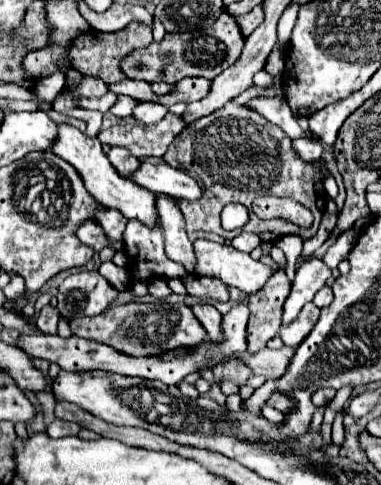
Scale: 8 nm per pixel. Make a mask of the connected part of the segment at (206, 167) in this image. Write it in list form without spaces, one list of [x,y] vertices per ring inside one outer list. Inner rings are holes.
[[[226,103],[222,109],[186,125],[186,129],[174,139],[172,147],[166,151],[164,159],[172,167],[190,173],[194,179],[198,179],[198,185],[204,189],[204,197],[200,201],[180,203],[180,211],[186,219],[188,233],[212,231],[224,239],[234,239],[242,231],[252,231],[266,243],[272,243],[288,233],[296,233],[302,239],[308,239],[316,233],[318,223],[324,215],[324,207],[328,201],[328,195],[324,191],[324,179],[330,177],[326,163],[322,159],[306,163],[292,147],[290,137],[282,133],[282,129],[270,125],[270,121],[266,121],[260,113],[244,105]],[[260,195],[290,197],[294,201],[300,201],[314,215],[312,227],[300,227],[282,217],[268,221],[258,219],[250,207],[252,201]],[[228,203],[242,203],[250,211],[250,221],[234,233],[224,231],[220,225],[220,213]]]

